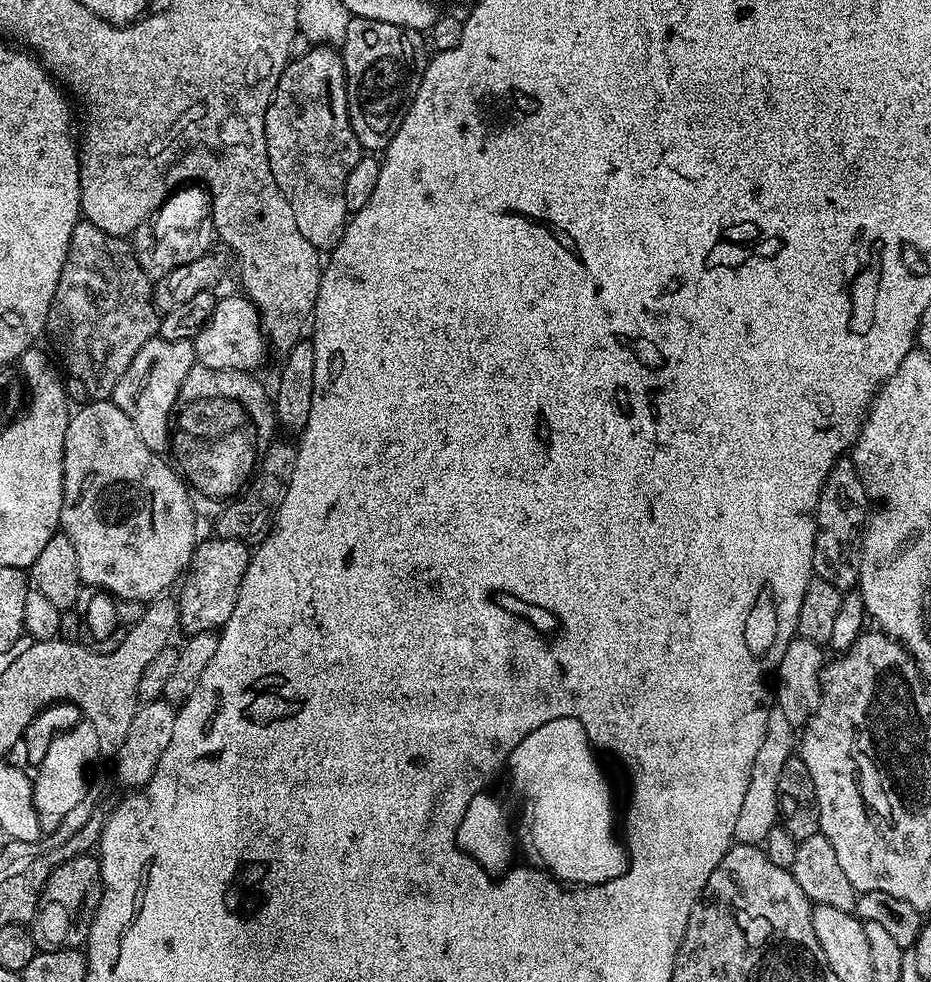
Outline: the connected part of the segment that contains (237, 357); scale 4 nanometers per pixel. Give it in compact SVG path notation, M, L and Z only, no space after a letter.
M243 294L223 296L217 299L214 314L202 326L194 341L196 364L214 370L238 370L252 372L264 360L266 333L260 322L260 310Z

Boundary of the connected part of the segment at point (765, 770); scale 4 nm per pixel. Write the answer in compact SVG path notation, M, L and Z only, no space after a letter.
M778 710L769 711L766 738L758 750L758 758L754 758L754 770L750 774L750 786L746 790L746 798L742 801L742 814L738 814L735 839L742 844L763 845L772 828L777 827L780 813L779 779L782 766L788 756L794 752L794 729L786 722L786 714Z

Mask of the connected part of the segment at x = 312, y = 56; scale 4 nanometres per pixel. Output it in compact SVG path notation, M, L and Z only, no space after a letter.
M312 46L308 54L297 60L289 59L280 76L278 86L274 90L271 102L268 103L264 119L266 134L266 154L270 162L270 170L274 174L274 182L278 182L278 190L290 202L290 210L294 213L294 222L298 222L298 230L310 246L314 246L321 254L331 253L344 233L350 219L346 206L346 178L350 170L360 161L362 149L352 129L348 117L348 91L344 81L344 58L335 47Z

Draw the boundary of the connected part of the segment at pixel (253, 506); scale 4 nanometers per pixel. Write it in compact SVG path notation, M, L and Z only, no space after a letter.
M280 438L273 439L267 450L261 455L258 467L251 480L248 481L242 495L225 503L220 515L215 517L215 535L231 540L259 542L272 530L276 511L280 509L282 498L286 498L288 483L296 461L296 444L283 444Z

